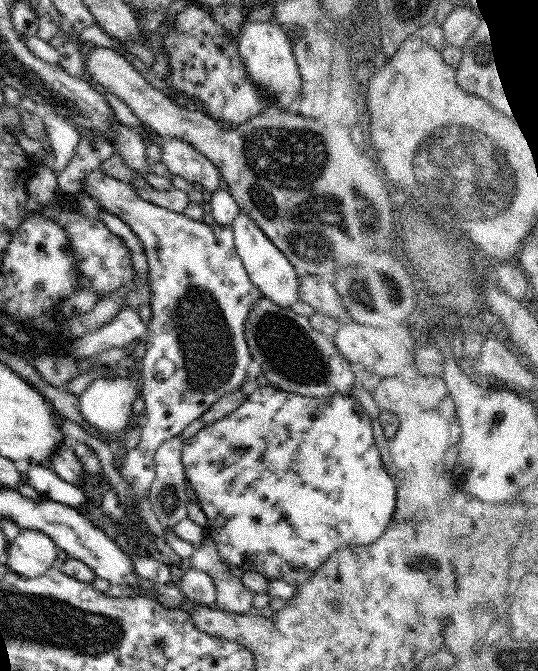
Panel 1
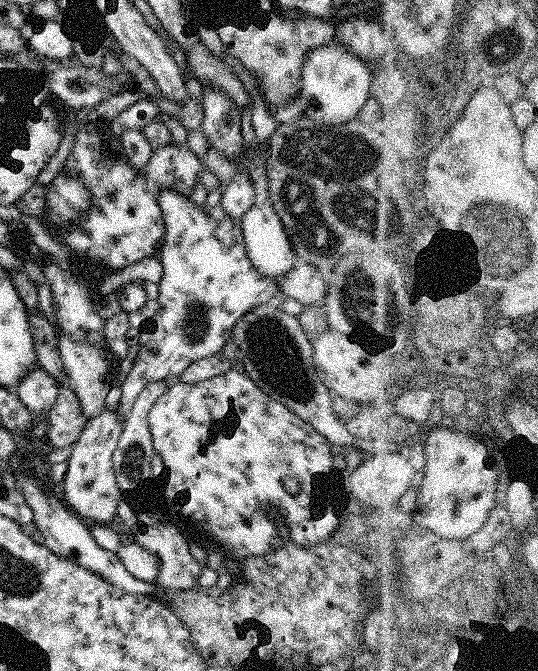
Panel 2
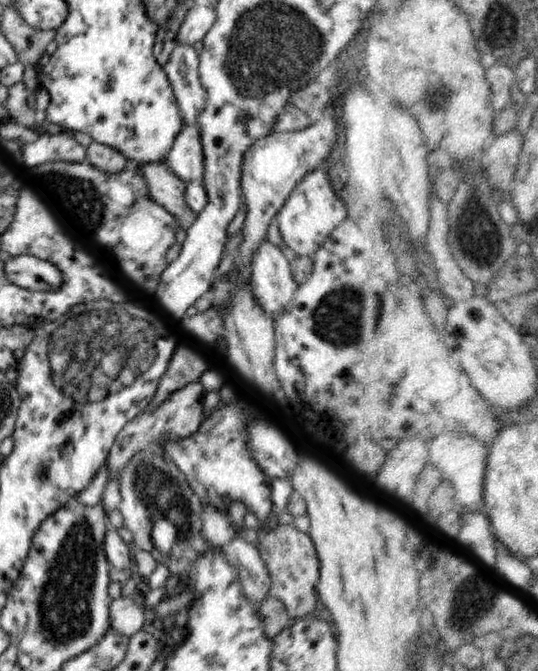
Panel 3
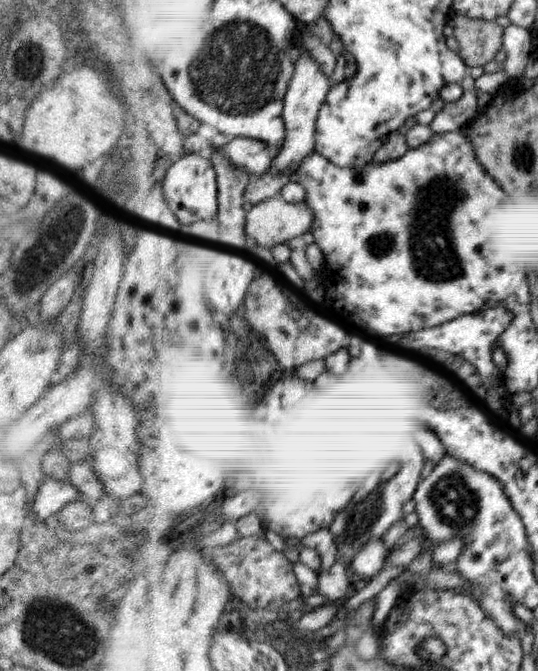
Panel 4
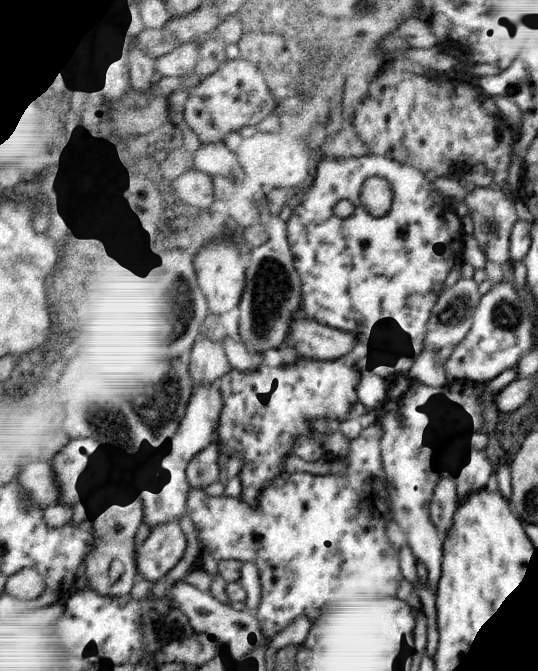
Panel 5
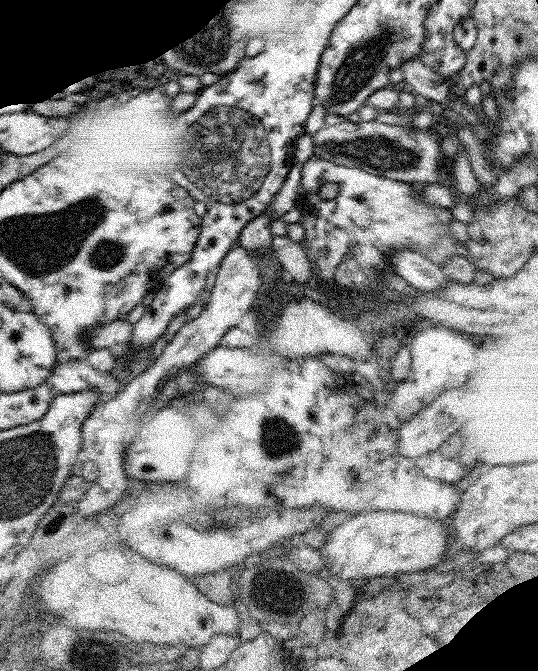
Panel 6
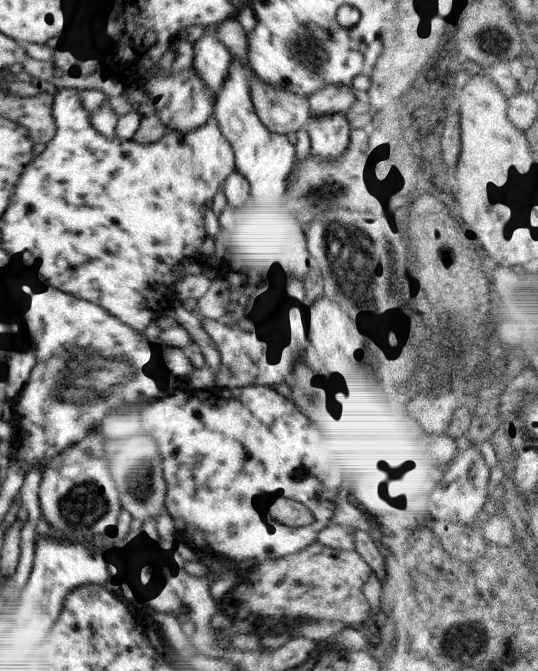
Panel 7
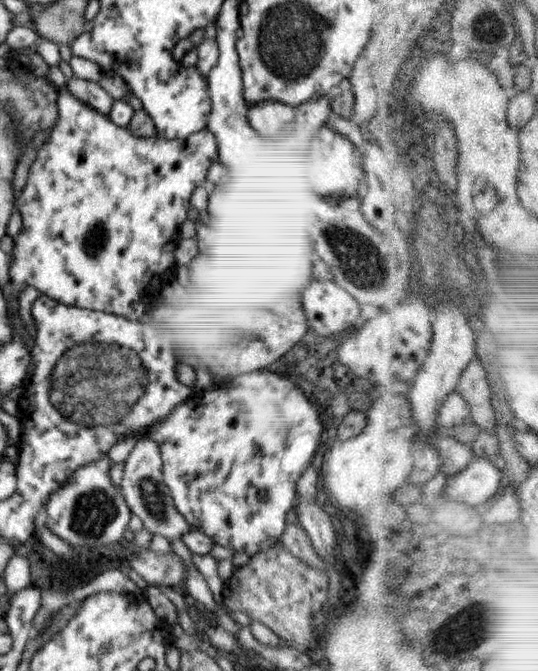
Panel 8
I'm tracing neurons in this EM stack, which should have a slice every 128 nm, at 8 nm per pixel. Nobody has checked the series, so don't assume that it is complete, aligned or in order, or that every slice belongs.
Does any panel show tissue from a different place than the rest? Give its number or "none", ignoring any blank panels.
none

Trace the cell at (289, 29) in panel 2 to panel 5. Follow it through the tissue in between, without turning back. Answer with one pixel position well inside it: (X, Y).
(116, 511)

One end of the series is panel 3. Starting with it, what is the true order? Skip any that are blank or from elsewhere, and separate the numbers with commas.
3, 6, 4, 8, 7, 5, 2, 1

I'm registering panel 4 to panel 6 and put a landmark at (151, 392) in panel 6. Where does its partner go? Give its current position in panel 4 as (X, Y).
(242, 211)

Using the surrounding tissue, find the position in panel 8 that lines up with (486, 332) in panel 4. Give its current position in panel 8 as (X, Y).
(47, 319)

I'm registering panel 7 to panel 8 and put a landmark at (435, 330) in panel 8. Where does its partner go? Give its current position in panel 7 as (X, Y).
(433, 334)

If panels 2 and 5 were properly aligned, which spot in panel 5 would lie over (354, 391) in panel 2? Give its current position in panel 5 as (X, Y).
(230, 242)

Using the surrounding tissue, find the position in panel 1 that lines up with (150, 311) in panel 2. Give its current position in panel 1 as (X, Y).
(152, 344)

